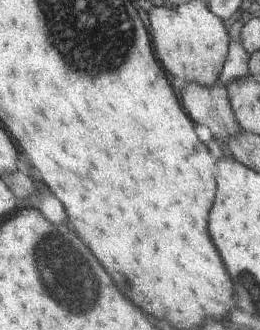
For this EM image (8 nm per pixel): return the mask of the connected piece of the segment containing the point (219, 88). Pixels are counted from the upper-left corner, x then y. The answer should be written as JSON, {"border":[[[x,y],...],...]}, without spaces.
{"border":[[[192,82],[182,93],[185,109],[188,109],[189,117],[193,118],[199,125],[209,127],[209,131],[215,139],[221,139],[227,143],[229,138],[233,138],[242,133],[243,129],[234,117],[231,106],[231,98],[228,96],[228,90],[221,83],[217,83],[213,88],[199,86]]]}

